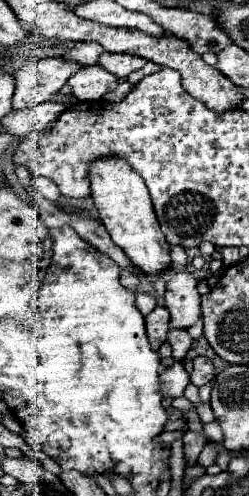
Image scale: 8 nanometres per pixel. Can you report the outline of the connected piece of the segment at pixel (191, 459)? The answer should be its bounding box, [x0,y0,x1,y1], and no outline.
[182,430,207,467]

